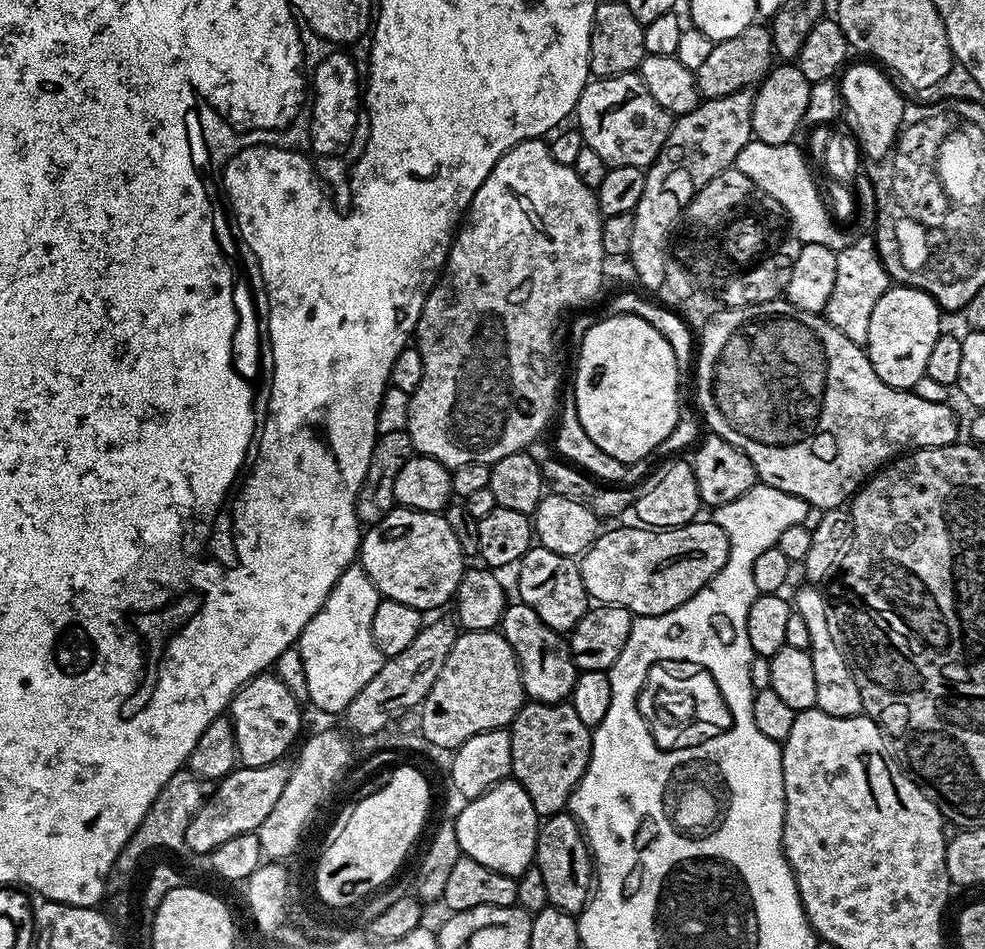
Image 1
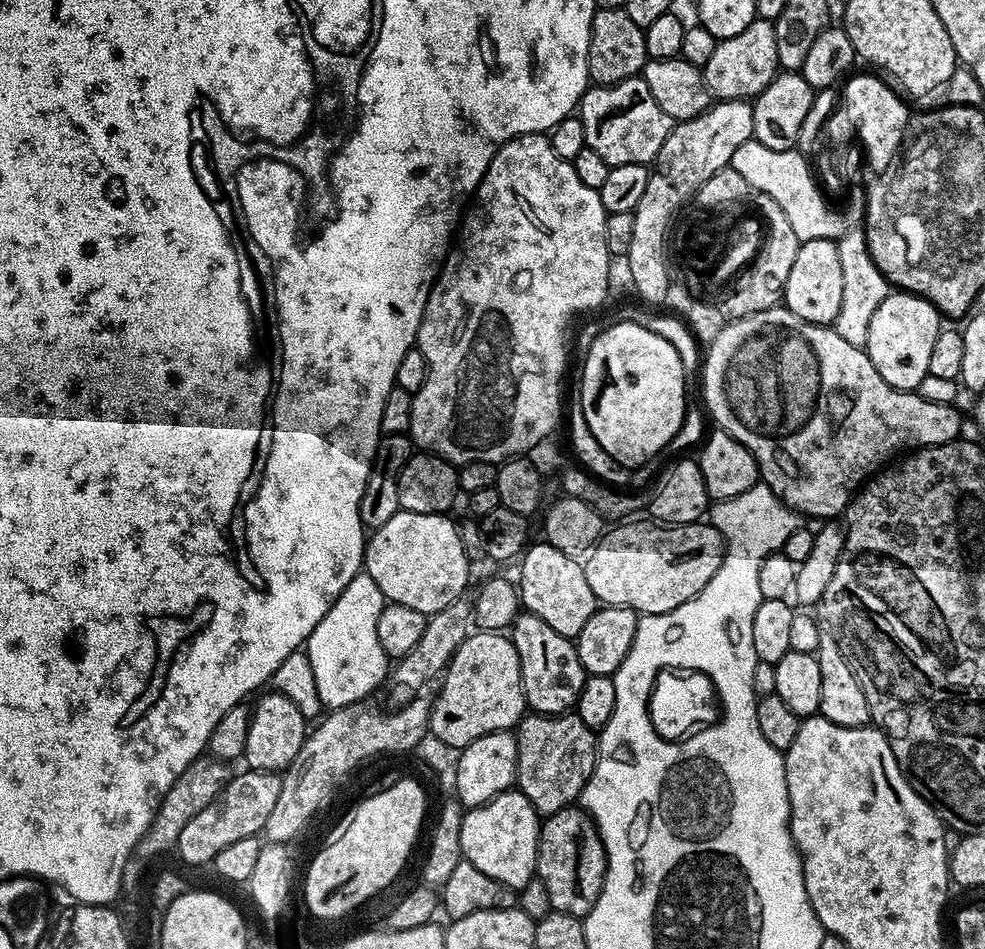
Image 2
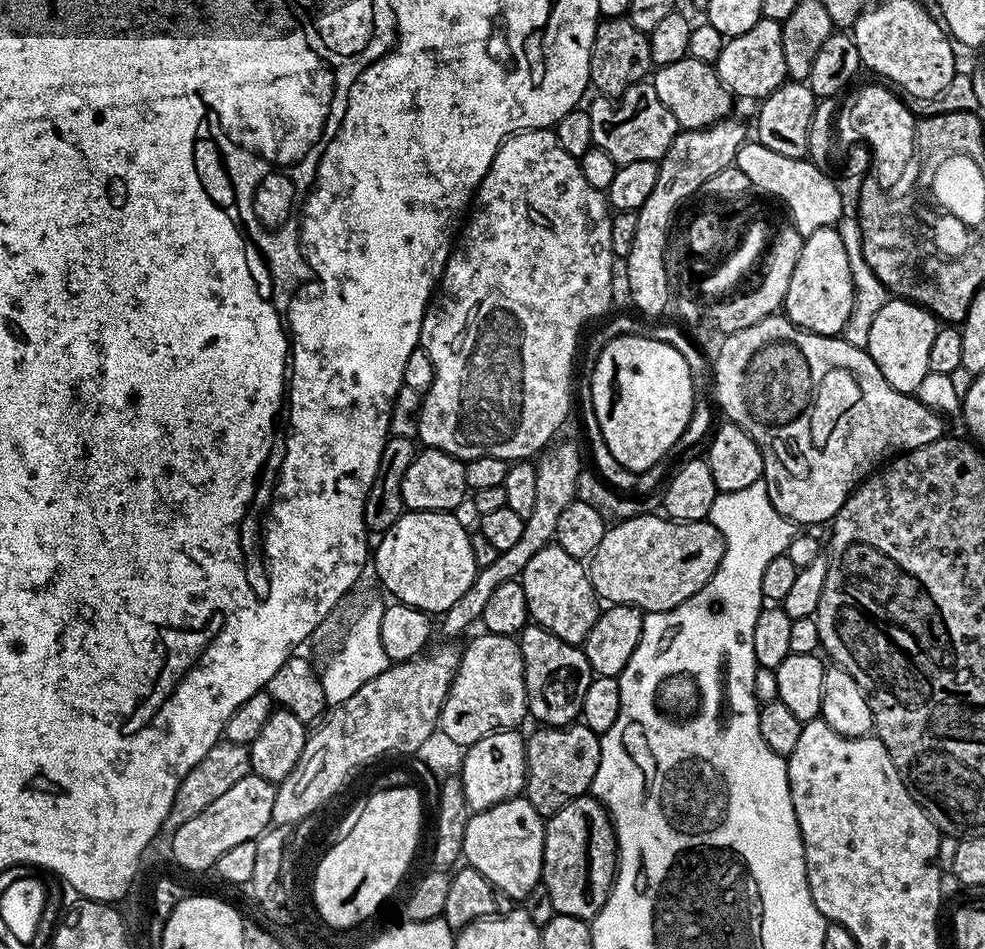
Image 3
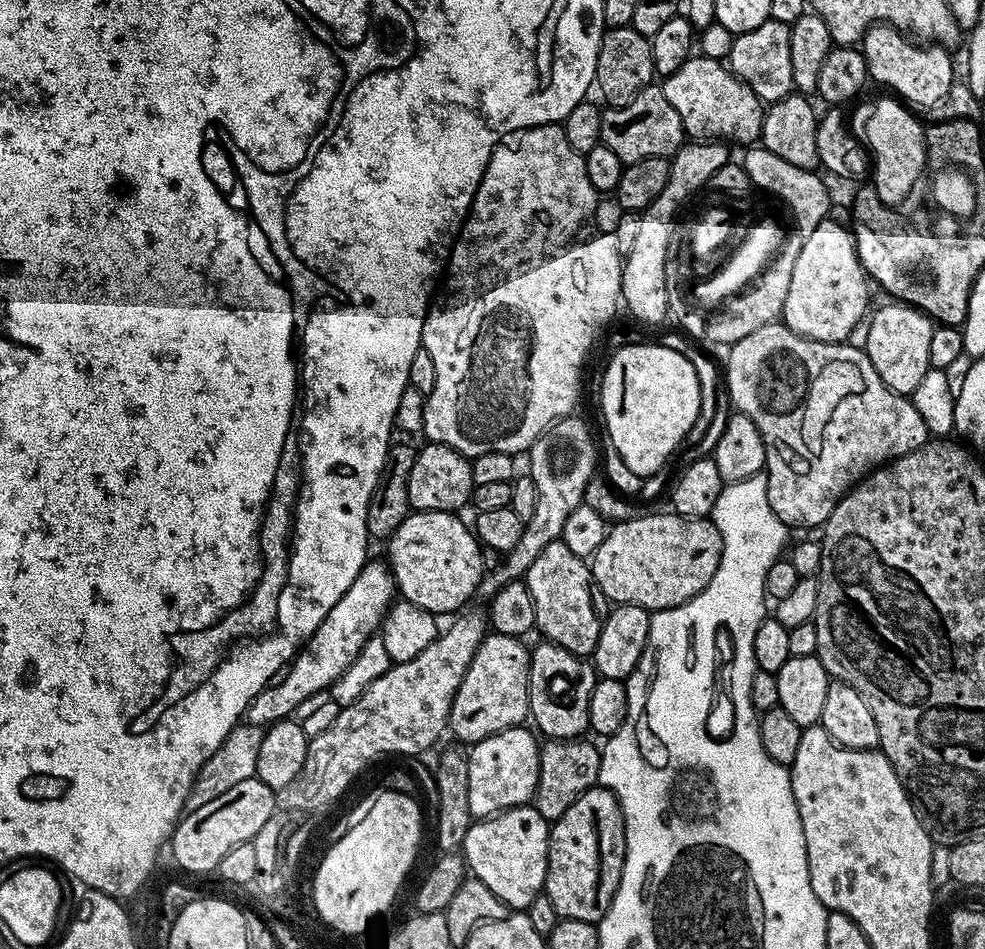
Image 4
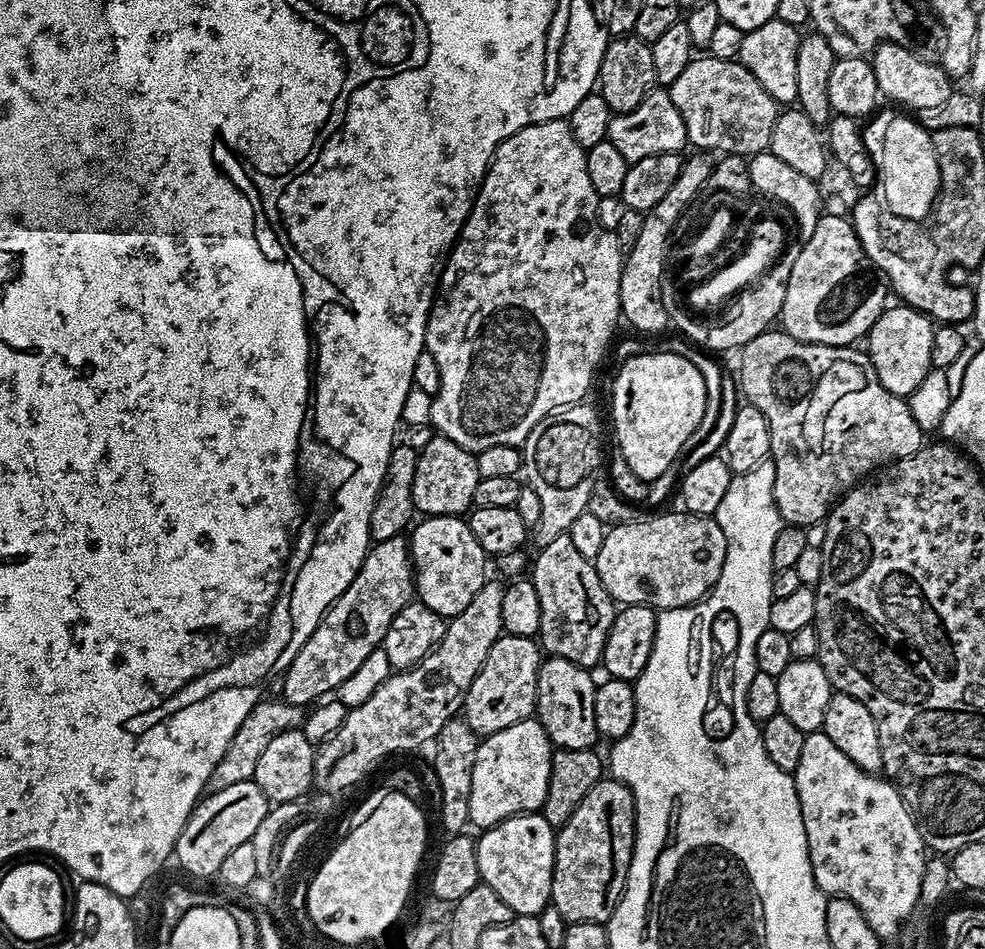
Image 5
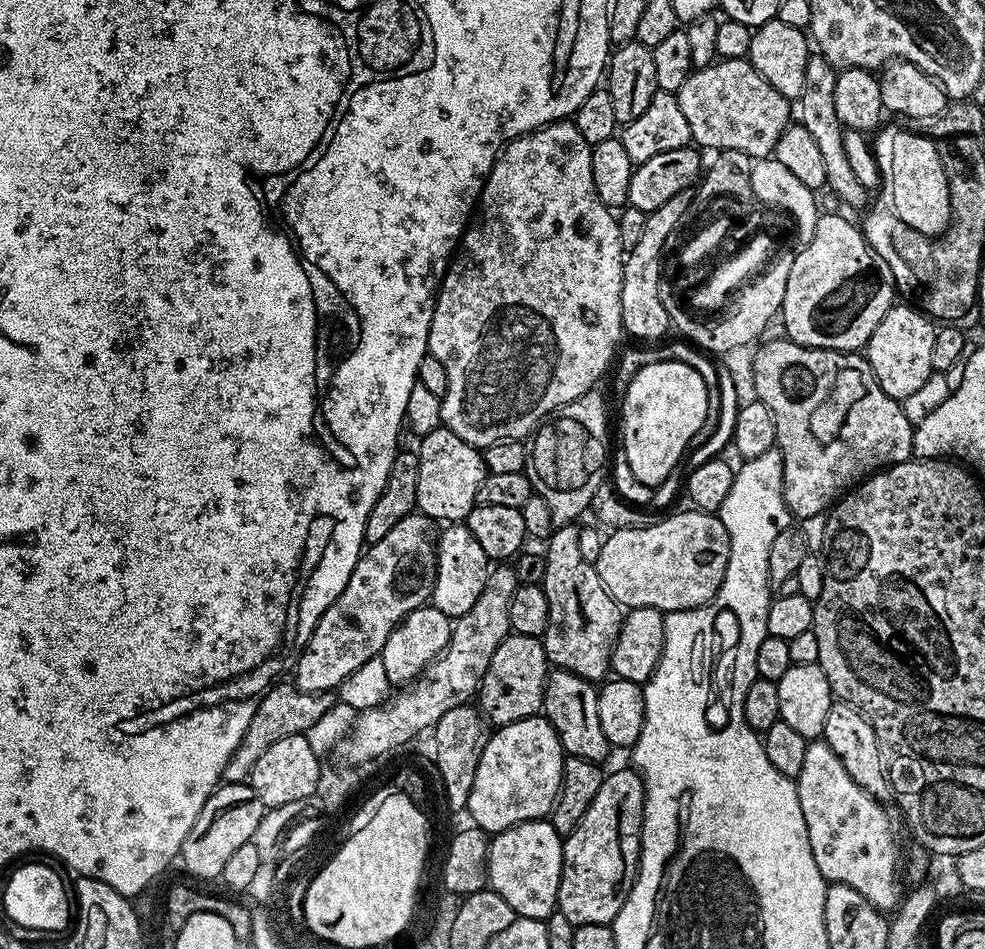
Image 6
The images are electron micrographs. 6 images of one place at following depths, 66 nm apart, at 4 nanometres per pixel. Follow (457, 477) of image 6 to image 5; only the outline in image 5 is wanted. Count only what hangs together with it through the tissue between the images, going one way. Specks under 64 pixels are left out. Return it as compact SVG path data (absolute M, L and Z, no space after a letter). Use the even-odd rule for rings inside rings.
M439 434L433 437L419 449L418 470L414 470L414 506L425 517L460 516L473 507L474 486L480 481L475 455L458 446L458 442L450 442L450 438Z

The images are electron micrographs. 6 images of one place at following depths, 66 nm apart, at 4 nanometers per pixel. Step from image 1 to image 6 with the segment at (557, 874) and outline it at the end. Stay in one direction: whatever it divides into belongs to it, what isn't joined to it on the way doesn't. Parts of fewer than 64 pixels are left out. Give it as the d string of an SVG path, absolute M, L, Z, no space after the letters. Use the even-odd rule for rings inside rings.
M635 767L609 771L590 810L569 836L563 837L562 876L556 907L572 925L611 925L622 910L640 869L640 831L644 825L644 780Z

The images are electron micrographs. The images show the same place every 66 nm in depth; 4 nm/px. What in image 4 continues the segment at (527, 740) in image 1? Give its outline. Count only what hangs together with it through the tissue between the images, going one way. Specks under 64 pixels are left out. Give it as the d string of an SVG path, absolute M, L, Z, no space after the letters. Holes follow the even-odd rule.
M588 738L575 740L548 740L540 744L540 765L538 766L538 786L534 797L534 807L542 818L549 822L562 818L586 790L597 787L600 778L601 749L596 748Z

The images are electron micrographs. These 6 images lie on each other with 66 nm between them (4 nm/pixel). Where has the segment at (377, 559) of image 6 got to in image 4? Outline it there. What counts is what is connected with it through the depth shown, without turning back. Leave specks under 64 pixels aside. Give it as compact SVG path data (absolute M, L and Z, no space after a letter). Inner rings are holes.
M372 558L365 563L358 578L354 578L350 590L346 590L346 594L338 598L338 602L328 611L324 621L297 651L290 667L283 673L284 681L280 685L277 683L265 688L248 703L247 723L271 726L278 720L291 717L292 711L299 704L306 703L311 696L319 697L323 688L324 691L331 689L332 683L351 666L354 658L358 658L362 646L366 646L366 642L377 635L398 592L389 565L383 559L380 560Z

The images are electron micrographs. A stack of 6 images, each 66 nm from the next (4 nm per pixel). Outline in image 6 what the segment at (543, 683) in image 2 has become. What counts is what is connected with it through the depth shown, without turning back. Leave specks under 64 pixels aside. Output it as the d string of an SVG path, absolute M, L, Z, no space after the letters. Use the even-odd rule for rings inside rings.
M553 671L544 685L544 719L554 726L565 753L578 758L604 762L610 753L606 734L602 734L602 722L598 722L598 688L589 680L582 680L569 672Z

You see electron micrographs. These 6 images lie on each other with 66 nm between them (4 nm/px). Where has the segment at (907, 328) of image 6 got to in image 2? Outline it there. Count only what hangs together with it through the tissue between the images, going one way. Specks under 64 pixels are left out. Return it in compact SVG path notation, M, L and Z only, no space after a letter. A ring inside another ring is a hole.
M896 290L885 298L870 318L864 348L870 362L874 362L874 370L882 374L884 381L890 386L901 388L903 392L911 392L919 389L922 380L928 376L934 338L938 338L941 327L941 313L929 300Z

